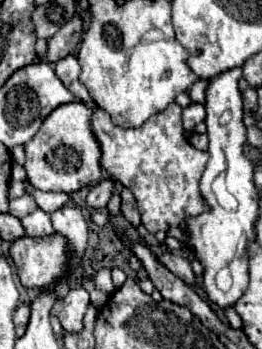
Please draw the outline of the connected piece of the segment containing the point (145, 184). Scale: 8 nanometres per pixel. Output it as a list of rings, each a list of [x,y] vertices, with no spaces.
[[[172,103],[166,111],[150,117],[136,129],[114,125],[104,109],[96,109],[92,115],[92,127],[102,147],[102,167],[114,181],[134,193],[142,225],[150,233],[168,231],[172,225],[182,227],[186,217],[198,217],[198,213],[206,211],[206,201],[198,193],[198,177],[206,169],[206,151],[196,149],[184,137],[180,113],[182,109]]]

